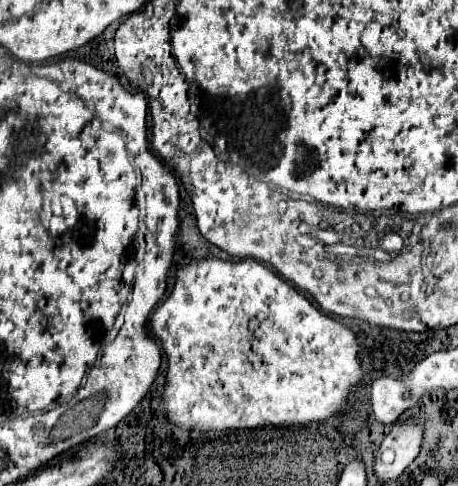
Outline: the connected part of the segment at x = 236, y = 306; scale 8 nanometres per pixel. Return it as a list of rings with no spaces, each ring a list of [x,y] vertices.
[[[250,258],[238,261],[238,263],[230,263],[222,259],[206,259],[206,261],[198,261],[198,263],[178,269],[176,275],[178,279],[176,279],[172,295],[167,297],[152,315],[154,335],[162,341],[164,351],[168,355],[168,363],[170,363],[168,375],[166,375],[166,389],[164,389],[164,409],[166,409],[168,421],[176,423],[182,429],[224,431],[224,429],[246,429],[246,427],[252,429],[258,425],[280,425],[280,427],[282,425],[308,425],[312,421],[326,421],[344,411],[348,393],[362,379],[362,367],[358,361],[360,345],[356,341],[356,335],[346,325],[334,321],[331,317],[326,317],[324,312],[308,301],[302,292],[298,292],[287,281],[280,279],[272,269]]]

